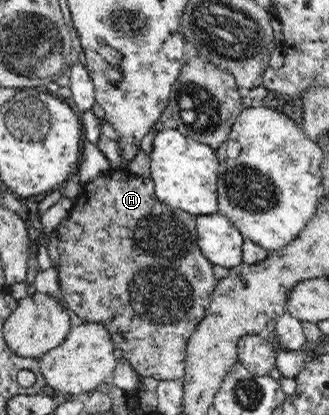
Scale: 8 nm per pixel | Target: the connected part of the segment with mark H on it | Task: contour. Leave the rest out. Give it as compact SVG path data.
M121 170L118 172L110 171L84 184L81 192L74 200L72 211L60 223L60 228L58 229L59 263L56 265L56 268L64 301L68 303L69 309L77 317L78 322L100 323L108 330L113 343L116 347L123 349L123 357L130 362L132 368L139 374L139 377L156 380L178 380L184 378L187 367L186 348L189 337L207 314L211 295L219 281L212 270L214 264L199 248L195 219L195 215L170 207L160 201L156 197L153 179L150 176L138 176L127 170Z

